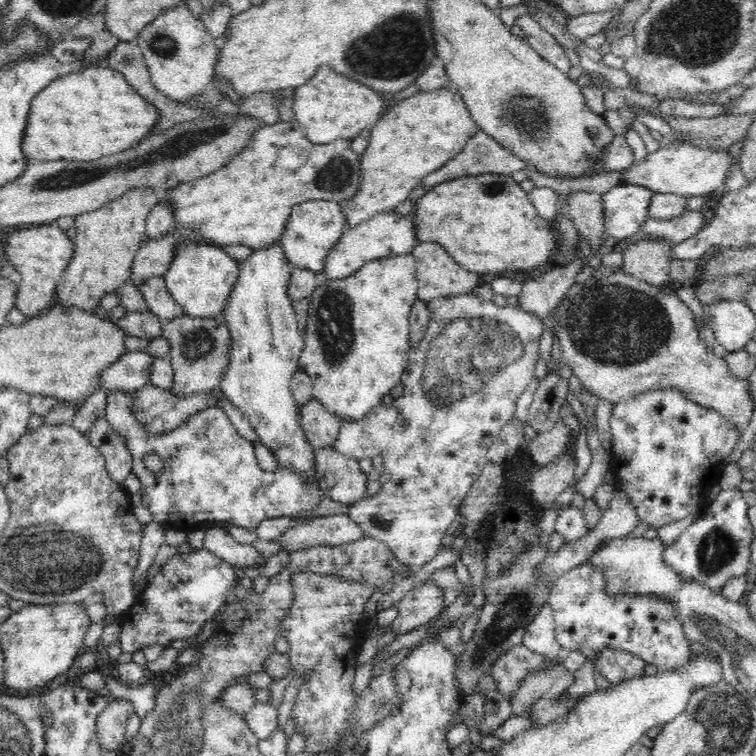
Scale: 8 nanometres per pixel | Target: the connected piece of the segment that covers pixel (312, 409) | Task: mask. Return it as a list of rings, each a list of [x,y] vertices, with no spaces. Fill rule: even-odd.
[[[318,400],[300,406],[299,416],[306,440],[316,449],[334,447],[341,430],[341,420],[331,414]]]

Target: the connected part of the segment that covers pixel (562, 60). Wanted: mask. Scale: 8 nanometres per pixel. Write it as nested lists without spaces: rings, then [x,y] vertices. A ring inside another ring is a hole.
[[[525,14],[516,18],[516,24],[521,26],[526,35],[525,41],[541,58],[546,59],[562,72],[568,73],[572,70],[565,48],[550,32],[542,29],[542,25],[536,22],[532,15]]]

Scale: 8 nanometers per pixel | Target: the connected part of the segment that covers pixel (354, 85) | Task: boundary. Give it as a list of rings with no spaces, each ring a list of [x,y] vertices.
[[[320,66],[318,72],[302,86],[294,89],[294,118],[306,129],[306,137],[314,144],[328,144],[338,139],[353,139],[362,132],[371,132],[384,113],[386,101],[382,94],[361,82],[356,82],[347,76],[338,74],[330,66]]]

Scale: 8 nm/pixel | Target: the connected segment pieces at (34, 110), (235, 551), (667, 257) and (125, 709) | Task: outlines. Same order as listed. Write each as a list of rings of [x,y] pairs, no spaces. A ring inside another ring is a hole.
[[[82,68],[54,78],[32,98],[22,152],[30,162],[98,160],[144,140],[158,124],[158,118],[160,113],[156,107],[134,90],[118,70]]]
[[[207,528],[203,546],[211,553],[237,567],[258,567],[262,566],[266,560],[264,555],[258,553],[258,550],[252,545],[236,542],[223,528]]]
[[[638,237],[635,243],[623,244],[622,270],[654,286],[669,286],[672,243],[666,239]]]
[[[115,698],[97,716],[97,737],[101,750],[118,751],[126,740],[126,722],[134,711],[129,700]]]

